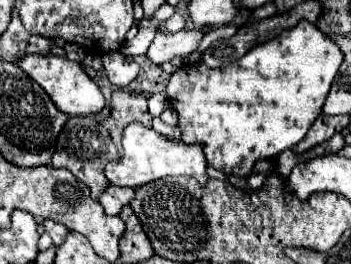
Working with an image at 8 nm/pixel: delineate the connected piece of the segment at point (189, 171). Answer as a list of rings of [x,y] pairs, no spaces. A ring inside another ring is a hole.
[[[131,123],[131,127],[125,129],[123,133],[123,157],[117,163],[107,163],[105,175],[111,185],[117,187],[143,187],[145,183],[165,179],[165,177],[193,177],[197,179],[199,185],[207,183],[207,161],[199,145],[187,145],[179,139],[169,139],[159,135],[153,129],[147,129],[139,123]]]

